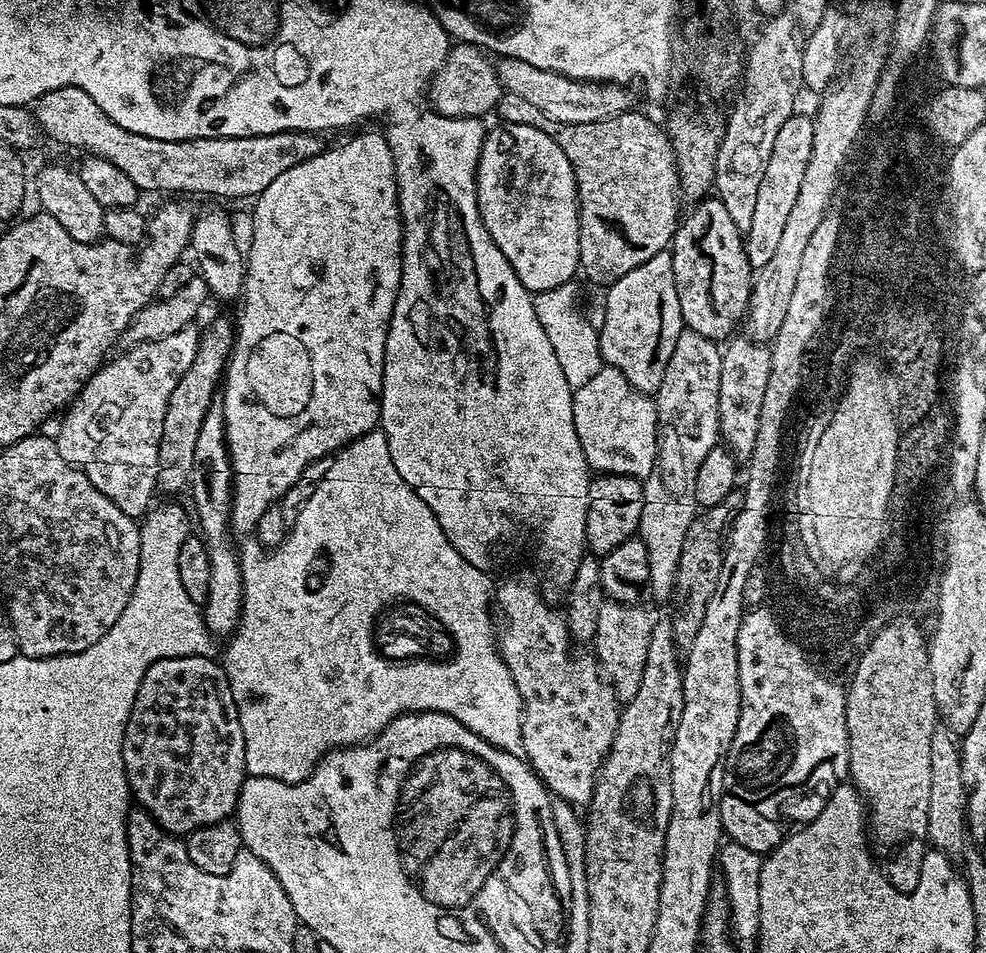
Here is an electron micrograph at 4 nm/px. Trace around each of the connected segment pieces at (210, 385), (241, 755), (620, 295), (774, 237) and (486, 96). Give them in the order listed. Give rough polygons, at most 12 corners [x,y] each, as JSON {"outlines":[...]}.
{"outlines":[[[234,324],[201,331],[162,418],[157,489],[185,491]],[[212,656],[148,667],[131,799],[181,838],[229,819],[240,709]],[[671,251],[612,281],[601,361],[660,388],[686,331]],[[811,115],[775,139],[745,248],[764,268],[782,239],[814,150]],[[453,43],[432,76],[433,112],[484,118],[500,102],[495,63]]]}

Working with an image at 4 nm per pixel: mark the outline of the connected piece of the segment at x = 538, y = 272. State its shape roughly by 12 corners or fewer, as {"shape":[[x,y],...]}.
{"shape":[[534,126],[484,137],[478,210],[529,292],[580,268],[576,175]]}

